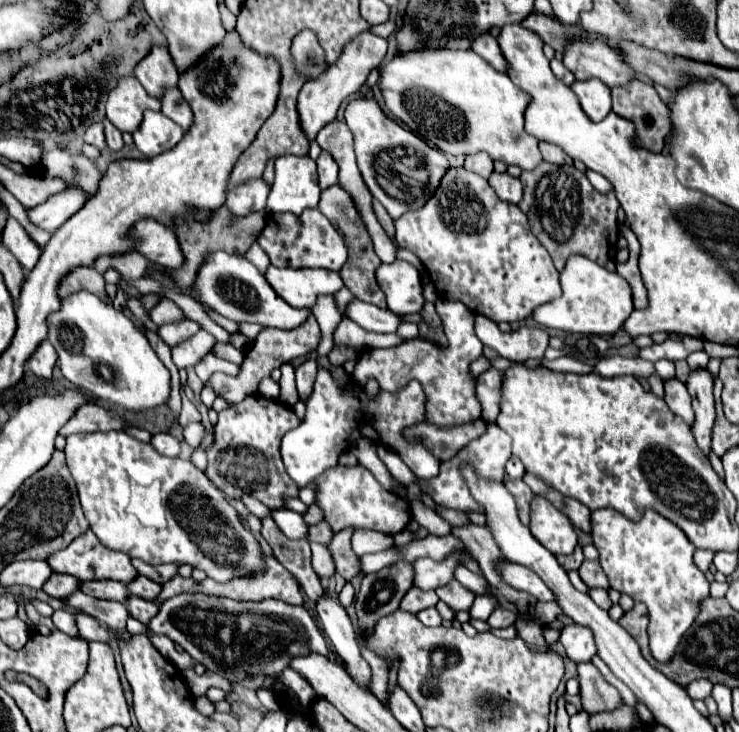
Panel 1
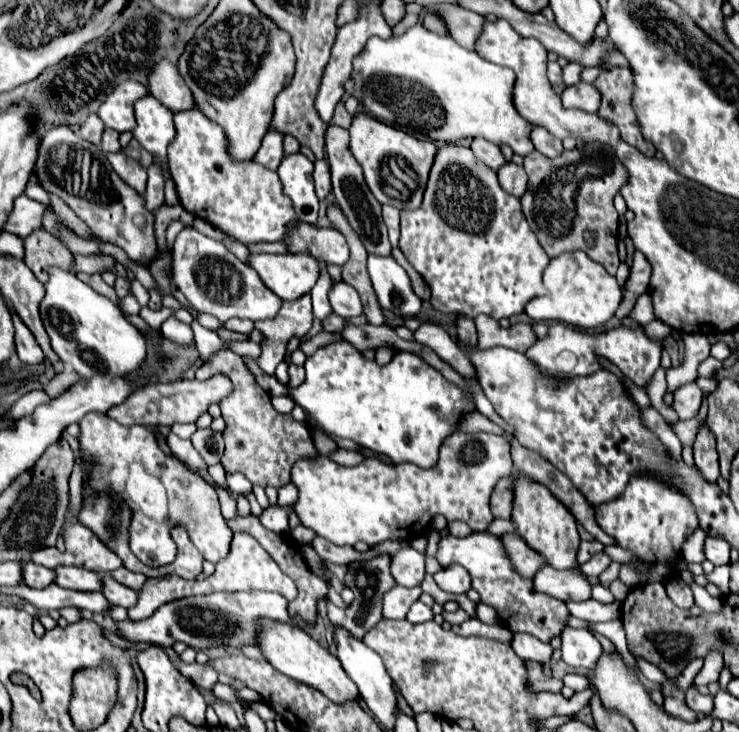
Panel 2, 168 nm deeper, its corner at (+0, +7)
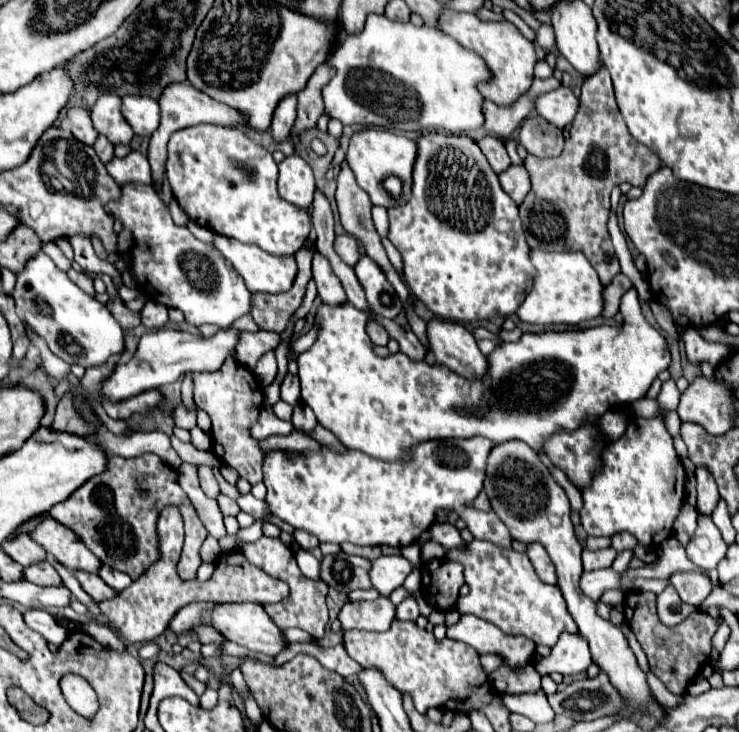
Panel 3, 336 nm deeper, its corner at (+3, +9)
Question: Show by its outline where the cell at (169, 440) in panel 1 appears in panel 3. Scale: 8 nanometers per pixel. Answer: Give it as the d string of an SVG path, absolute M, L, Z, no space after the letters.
M198 466L198 478L200 478L200 486L202 486L204 494L206 494L208 498L216 500L218 494L220 494L220 488L218 488L218 480L216 480L214 474L212 474L212 468L208 468L208 466Z

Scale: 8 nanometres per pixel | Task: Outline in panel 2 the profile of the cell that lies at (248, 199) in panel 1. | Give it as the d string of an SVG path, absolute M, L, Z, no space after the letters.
M267 132L263 142L261 142L261 148L259 148L259 152L255 154L253 160L257 164L263 164L269 170L277 170L281 158L283 158L281 140L283 140L283 136L279 132Z

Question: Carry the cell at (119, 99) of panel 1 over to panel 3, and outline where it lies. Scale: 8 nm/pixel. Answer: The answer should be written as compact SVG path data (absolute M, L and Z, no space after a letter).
M102 94L92 106L90 114L98 134L106 136L114 146L130 144L134 132L128 122L124 122L124 116L120 112L120 98L116 94Z

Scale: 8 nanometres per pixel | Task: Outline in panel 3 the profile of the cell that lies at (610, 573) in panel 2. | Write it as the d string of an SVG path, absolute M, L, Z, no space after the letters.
M624 550L624 552L620 552L618 556L616 556L616 560L614 560L614 564L612 564L612 568L614 570L618 570L618 572L624 572L626 568L628 568L628 564L630 564L630 560L632 560L632 550Z

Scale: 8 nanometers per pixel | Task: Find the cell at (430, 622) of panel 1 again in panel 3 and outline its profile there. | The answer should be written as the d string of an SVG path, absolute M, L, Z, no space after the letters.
M406 596L396 608L398 620L416 620L418 616L420 616L420 610L418 610L418 602L414 596Z

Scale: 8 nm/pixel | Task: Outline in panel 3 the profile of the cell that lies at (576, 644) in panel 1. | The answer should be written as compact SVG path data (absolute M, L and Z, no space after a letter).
M562 634L558 644L552 648L552 652L538 660L534 664L536 672L540 676L548 676L552 672L558 672L562 676L576 676L588 670L588 666L592 664L590 658L590 650L588 650L588 642L584 642L584 638L580 634Z

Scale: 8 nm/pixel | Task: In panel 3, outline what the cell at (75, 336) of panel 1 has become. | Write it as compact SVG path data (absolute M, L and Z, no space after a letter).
M44 252L32 256L28 264L24 264L24 270L16 272L12 298L24 324L46 340L52 354L68 364L90 368L124 352L124 332L108 308L72 284L66 272L62 272Z

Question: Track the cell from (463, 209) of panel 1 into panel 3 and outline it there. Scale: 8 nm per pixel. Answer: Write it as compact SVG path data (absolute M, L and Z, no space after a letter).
M426 132L416 140L416 166L412 168L412 198L408 204L404 206L396 206L396 208L388 208L388 240L396 246L396 250L402 256L404 262L404 282L410 286L410 292L426 304L428 310L432 310L436 316L444 318L444 320L452 320L452 322L476 322L476 320L490 320L490 318L500 318L500 316L510 316L516 312L516 308L520 306L520 302L526 298L532 280L534 280L534 270L528 258L528 244L524 238L524 230L520 224L520 216L518 216L518 206L512 202L512 198L502 190L496 172L488 166L486 156L482 154L482 150L478 148L478 144L468 138L468 136L450 136L450 134L442 134L442 132Z

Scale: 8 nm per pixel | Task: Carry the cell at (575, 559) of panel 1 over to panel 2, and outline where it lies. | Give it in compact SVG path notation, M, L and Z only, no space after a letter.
M581 540L579 544L579 552L577 552L577 564L585 564L593 554L601 552L603 550L603 544L597 542L597 540Z

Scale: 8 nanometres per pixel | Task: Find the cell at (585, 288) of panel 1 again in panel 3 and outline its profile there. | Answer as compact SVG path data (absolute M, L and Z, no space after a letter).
M530 250L530 262L536 268L532 290L516 310L516 316L526 324L580 324L602 312L602 290L596 270L580 252L546 252Z

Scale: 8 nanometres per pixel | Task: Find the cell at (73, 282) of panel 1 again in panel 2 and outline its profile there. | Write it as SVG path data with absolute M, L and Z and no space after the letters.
M35 230L25 240L25 258L23 262L31 268L35 278L39 282L47 282L47 270L51 266L73 270L73 254L67 250L65 244L61 244L57 238L53 238L45 230Z

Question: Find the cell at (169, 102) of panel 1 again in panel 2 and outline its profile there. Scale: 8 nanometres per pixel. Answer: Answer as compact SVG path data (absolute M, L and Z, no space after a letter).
M197 108L175 114L177 136L169 150L169 170L183 208L235 236L239 242L279 242L287 226L297 220L291 202L281 192L277 172L251 160L233 162L227 154L223 130Z

